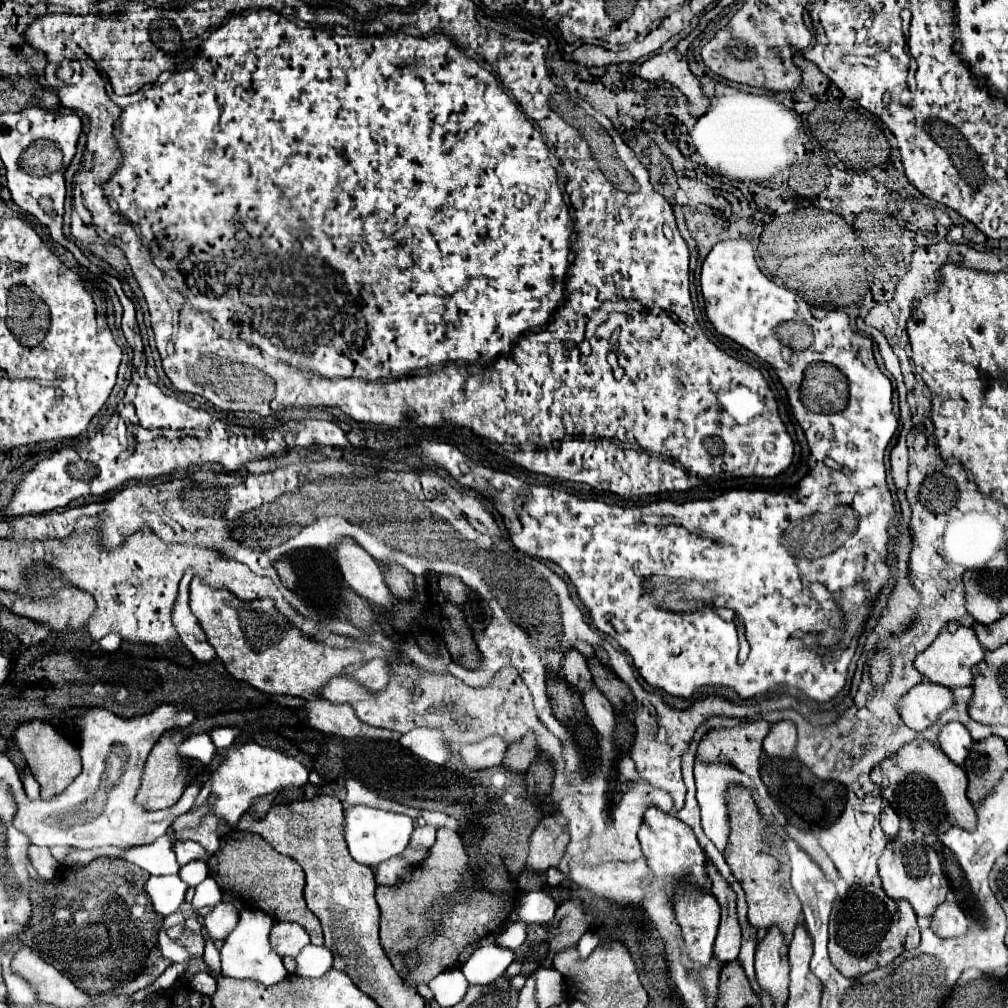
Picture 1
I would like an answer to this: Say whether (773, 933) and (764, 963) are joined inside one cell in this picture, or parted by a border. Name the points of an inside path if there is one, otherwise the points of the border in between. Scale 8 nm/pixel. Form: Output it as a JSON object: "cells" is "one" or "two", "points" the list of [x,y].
{"cells":"one","points":[[769,948]]}

